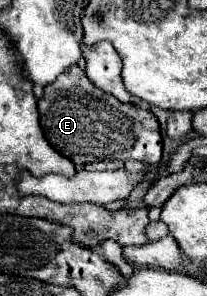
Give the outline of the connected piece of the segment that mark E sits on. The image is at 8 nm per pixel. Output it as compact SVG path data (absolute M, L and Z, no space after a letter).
M79 66L69 68L55 84L45 88L39 100L39 114L49 144L73 164L101 160L139 160L143 164L157 164L161 160L163 138L157 118L149 110L123 104L115 96L95 88Z

